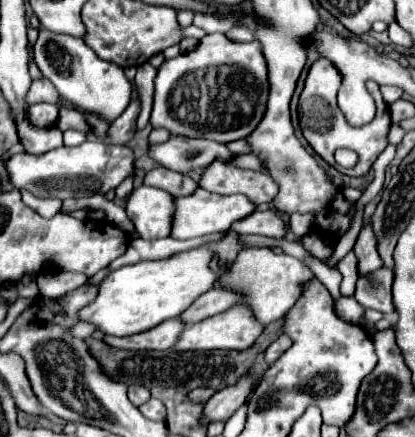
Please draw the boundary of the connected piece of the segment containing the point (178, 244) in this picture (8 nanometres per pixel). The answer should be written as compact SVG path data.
M225 232L209 234L209 236L187 240L187 242L173 240L173 238L163 238L163 240L137 238L137 240L131 240L127 252L123 256L119 256L117 260L113 260L107 268L109 270L117 270L117 268L121 268L125 264L133 264L133 262L139 262L139 260L171 258L171 256L175 256L179 252L185 252L185 250L191 250L191 248L197 248L197 246L203 246L203 244L209 244L209 242L217 242L217 240L221 240L221 236L225 236Z

